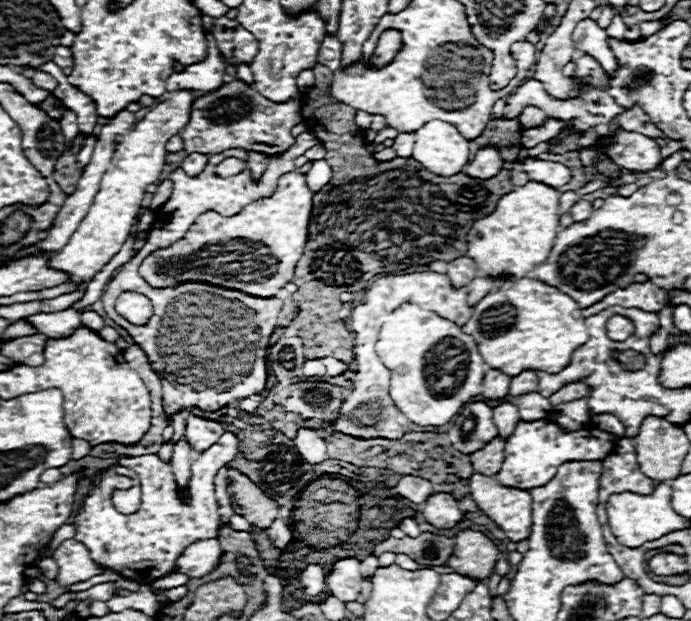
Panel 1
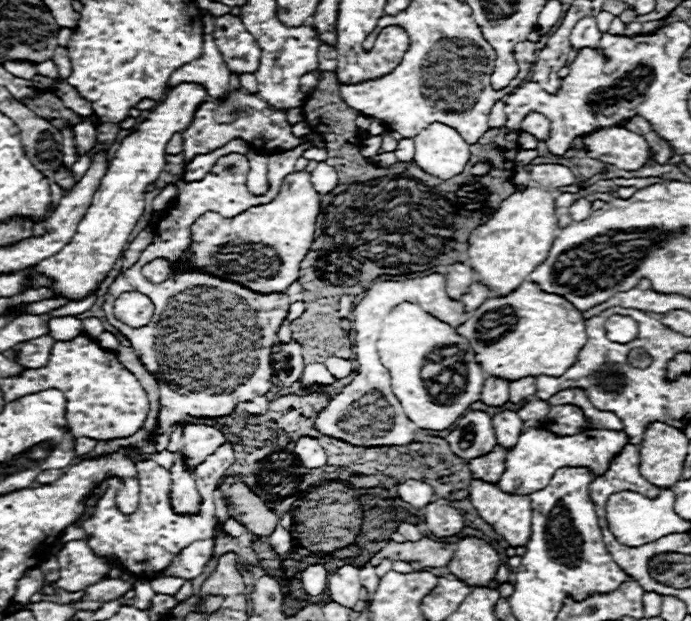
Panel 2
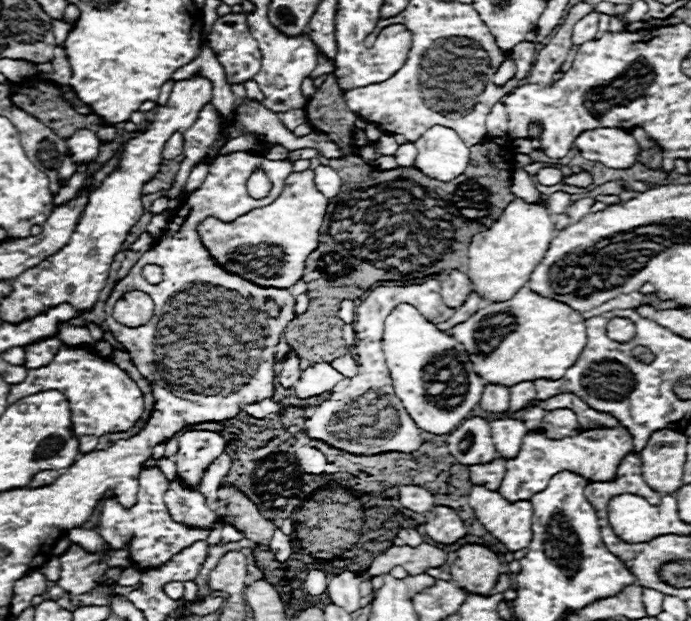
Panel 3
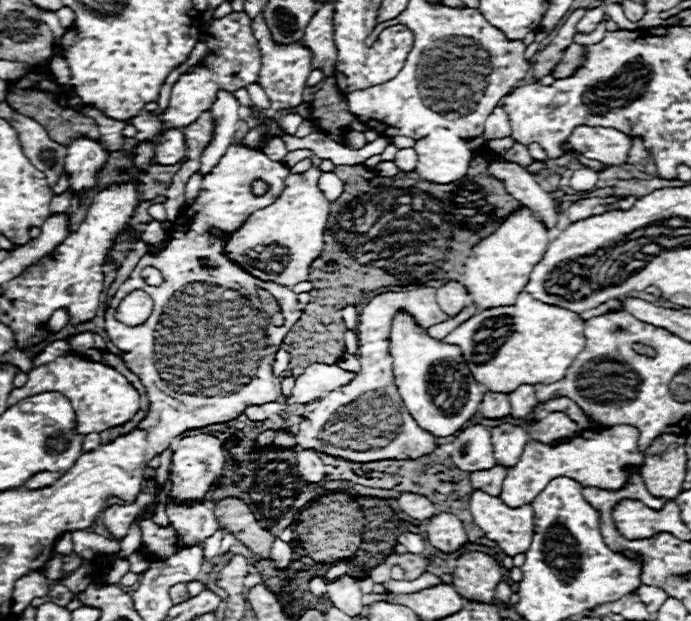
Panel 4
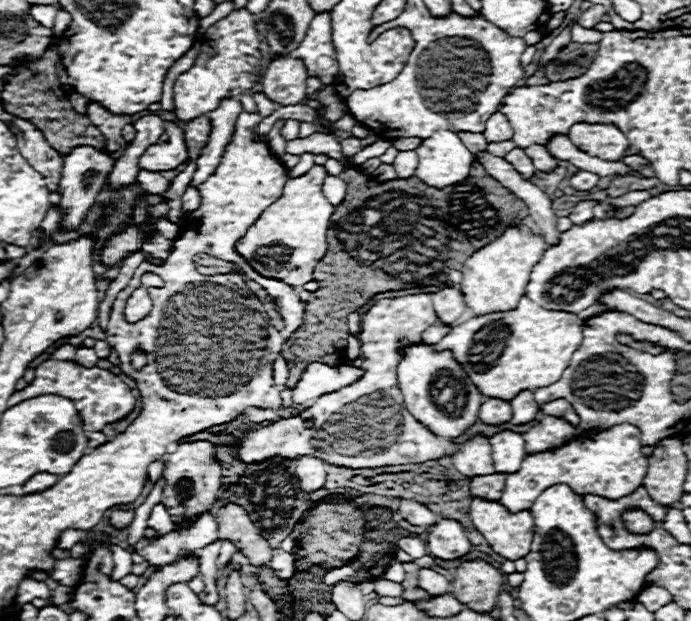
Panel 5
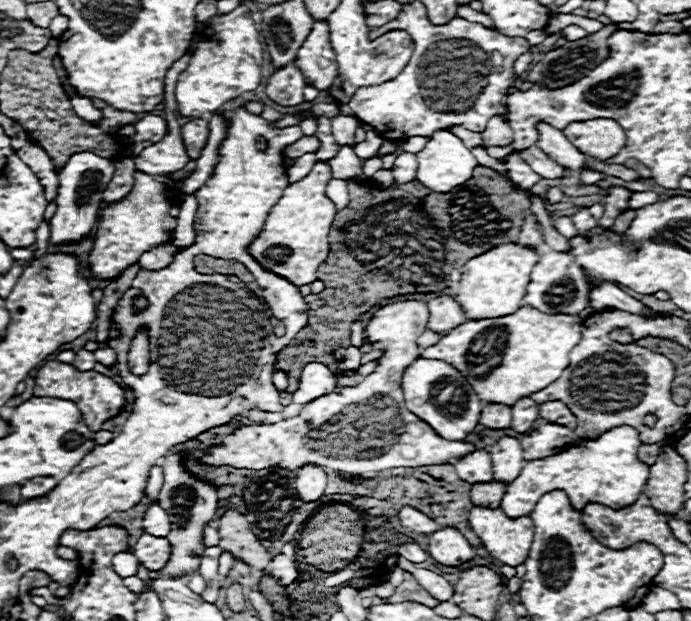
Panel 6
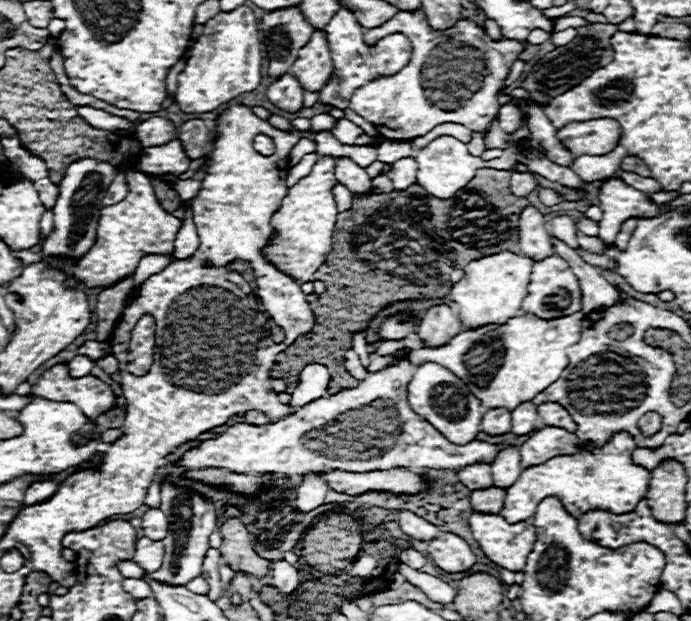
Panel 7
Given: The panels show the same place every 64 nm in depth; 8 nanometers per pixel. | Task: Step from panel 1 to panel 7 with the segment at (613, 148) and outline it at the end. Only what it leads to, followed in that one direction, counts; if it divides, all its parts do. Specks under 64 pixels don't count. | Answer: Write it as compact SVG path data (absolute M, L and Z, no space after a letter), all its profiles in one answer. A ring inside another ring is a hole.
M598 118L588 122L570 122L556 130L558 140L574 154L602 156L614 148L620 136L620 126L612 118Z

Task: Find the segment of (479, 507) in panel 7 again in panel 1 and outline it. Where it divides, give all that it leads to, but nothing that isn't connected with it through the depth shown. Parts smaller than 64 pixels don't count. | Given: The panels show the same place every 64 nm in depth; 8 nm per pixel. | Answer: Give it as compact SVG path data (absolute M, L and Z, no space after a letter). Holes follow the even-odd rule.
M496 436L494 442L490 442L486 448L470 454L470 464L474 472L480 472L484 476L494 476L504 462L504 440Z

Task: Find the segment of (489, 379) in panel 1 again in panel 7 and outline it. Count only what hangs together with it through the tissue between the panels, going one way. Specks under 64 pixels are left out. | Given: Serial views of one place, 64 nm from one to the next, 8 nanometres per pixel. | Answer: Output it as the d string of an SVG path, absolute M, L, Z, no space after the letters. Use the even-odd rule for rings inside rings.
M504 408L488 410L482 420L482 432L490 434L490 436L508 434L510 432L510 412L506 412Z

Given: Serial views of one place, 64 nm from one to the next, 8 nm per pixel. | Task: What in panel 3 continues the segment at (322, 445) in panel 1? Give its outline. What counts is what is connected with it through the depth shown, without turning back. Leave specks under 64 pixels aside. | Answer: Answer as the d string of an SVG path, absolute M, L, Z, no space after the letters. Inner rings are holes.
M302 446L296 450L296 458L298 458L300 470L306 474L324 474L326 470L326 458L316 448Z

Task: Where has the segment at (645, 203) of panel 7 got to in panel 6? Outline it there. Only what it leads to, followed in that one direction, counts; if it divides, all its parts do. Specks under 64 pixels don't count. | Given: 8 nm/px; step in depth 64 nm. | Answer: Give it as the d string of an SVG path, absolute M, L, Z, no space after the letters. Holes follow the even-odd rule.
M610 186L608 194L604 196L604 216L598 222L598 230L612 230L614 228L614 220L624 214L626 210L630 210L628 200L632 196L632 190L624 188L624 186Z

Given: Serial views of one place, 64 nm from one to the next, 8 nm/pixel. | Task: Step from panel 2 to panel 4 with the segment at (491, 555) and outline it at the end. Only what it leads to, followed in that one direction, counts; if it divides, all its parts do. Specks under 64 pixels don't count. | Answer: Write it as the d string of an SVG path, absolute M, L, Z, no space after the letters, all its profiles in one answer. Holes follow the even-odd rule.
M468 552L458 558L458 566L452 574L452 584L464 600L476 600L490 604L494 600L496 586L504 580L504 568L482 552Z

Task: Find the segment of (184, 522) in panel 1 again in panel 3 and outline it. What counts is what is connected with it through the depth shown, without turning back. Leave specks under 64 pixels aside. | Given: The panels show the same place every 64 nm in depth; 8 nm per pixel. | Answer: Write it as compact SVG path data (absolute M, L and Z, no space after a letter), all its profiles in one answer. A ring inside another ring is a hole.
M222 454L222 456L206 470L206 474L204 474L202 482L200 482L200 492L204 494L204 498L206 498L208 504L216 502L216 498L218 498L218 488L222 486L222 478L228 474L230 466L232 466L230 456L228 456L228 454ZM144 468L144 472L140 474L138 502L132 508L122 508L116 502L116 498L107 498L102 502L100 524L96 526L98 534L114 550L122 548L130 538L134 538L132 546L130 546L130 558L140 568L158 568L160 564L168 562L174 554L178 554L192 542L206 540L210 534L206 530L192 530L192 528L186 528L186 526L174 522L170 518L170 514L166 512L166 504L164 504L166 490L168 490L168 480L164 478L164 474L158 468Z

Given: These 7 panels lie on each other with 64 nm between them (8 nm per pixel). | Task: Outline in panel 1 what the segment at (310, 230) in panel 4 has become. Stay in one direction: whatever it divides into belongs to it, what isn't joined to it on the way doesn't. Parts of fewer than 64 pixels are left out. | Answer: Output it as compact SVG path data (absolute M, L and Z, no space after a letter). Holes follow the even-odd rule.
M296 170L288 172L286 176L282 176L278 180L278 190L274 192L274 196L270 196L266 200L258 200L254 204L248 204L240 214L220 216L218 212L204 212L202 216L198 216L198 220L190 226L190 230L186 232L182 242L166 248L166 250L158 250L158 252L154 252L152 256L148 256L142 262L140 276L154 288L166 288L166 286L174 286L174 284L186 282L186 280L202 280L202 282L216 284L218 276L212 274L212 272L202 272L202 268L188 268L186 272L182 272L180 268L164 270L162 266L164 264L176 264L178 260L180 262L182 260L192 262L194 256L200 250L204 250L206 246L224 244L224 242L228 242L232 238L242 238L242 240L262 242L264 246L270 246L272 256L278 260L278 274L274 274L268 280L270 285L265 285L265 293L257 293L257 296L261 298L272 297L286 282L292 282L296 262L304 254L304 248L306 248L306 242L308 242L308 224L310 224L312 206L314 206L312 198L314 198L314 192L306 184L306 174L300 174Z

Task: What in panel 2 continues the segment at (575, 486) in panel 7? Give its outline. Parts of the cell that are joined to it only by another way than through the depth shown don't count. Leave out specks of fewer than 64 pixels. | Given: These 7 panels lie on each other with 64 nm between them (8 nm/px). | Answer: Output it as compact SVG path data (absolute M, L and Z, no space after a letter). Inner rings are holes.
M526 428L514 450L506 452L506 470L498 482L502 492L528 496L536 490L546 488L550 478L558 468L564 466L584 466L590 468L596 476L606 474L610 462L622 452L622 448L630 442L624 430L586 430L574 436L554 436L546 428Z

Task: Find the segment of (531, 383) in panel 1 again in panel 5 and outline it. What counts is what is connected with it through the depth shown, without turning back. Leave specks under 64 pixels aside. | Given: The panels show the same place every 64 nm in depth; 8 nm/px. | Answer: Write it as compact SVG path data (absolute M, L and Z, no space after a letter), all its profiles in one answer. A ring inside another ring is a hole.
M520 392L510 404L512 404L512 424L514 426L532 422L536 418L536 414L540 412L538 404L534 402L532 392Z

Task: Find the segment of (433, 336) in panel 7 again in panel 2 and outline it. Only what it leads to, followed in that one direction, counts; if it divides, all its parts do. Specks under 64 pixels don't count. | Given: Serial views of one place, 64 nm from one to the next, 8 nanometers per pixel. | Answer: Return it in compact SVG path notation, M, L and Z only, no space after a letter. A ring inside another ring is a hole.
M456 264L448 268L450 270L446 274L446 294L458 300L468 292L468 286L474 282L474 270L468 268L466 264Z

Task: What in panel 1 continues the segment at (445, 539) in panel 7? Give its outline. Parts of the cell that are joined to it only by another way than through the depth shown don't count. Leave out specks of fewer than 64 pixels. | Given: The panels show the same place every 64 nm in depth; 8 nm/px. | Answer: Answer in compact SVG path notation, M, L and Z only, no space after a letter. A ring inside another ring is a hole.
M432 494L424 502L422 516L428 524L432 524L438 530L450 530L462 520L462 512L456 506L456 500L450 494Z

